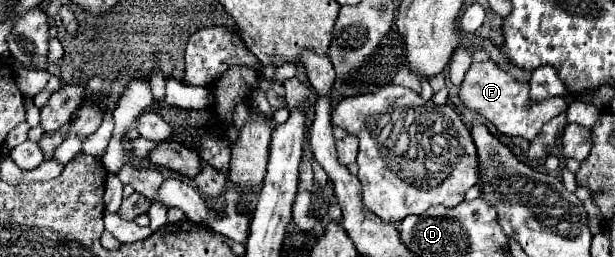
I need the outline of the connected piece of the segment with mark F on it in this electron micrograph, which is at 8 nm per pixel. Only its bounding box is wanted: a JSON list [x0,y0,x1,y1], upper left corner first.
[459,51,567,141]

